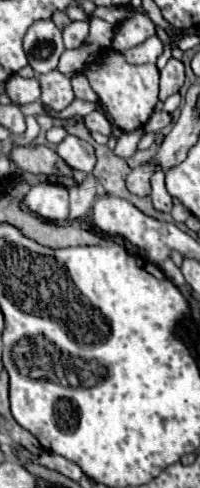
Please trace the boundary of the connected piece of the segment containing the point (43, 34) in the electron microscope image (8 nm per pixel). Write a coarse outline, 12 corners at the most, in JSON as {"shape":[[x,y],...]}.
{"shape":[[53,21],[33,23],[23,47],[37,75],[53,71],[65,51]]}

